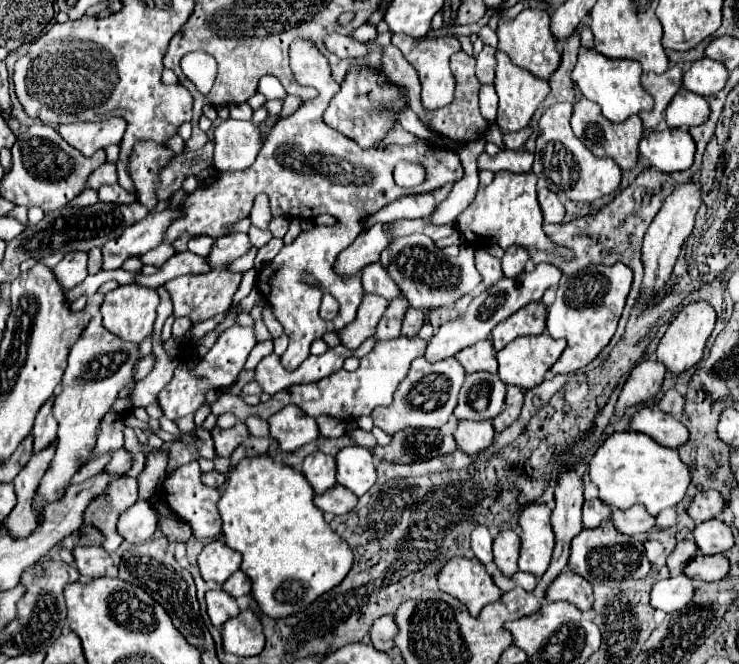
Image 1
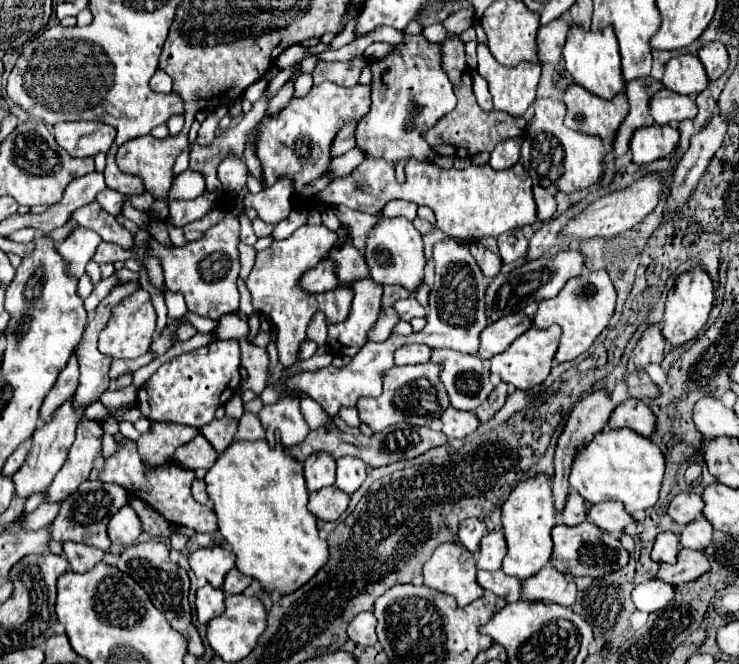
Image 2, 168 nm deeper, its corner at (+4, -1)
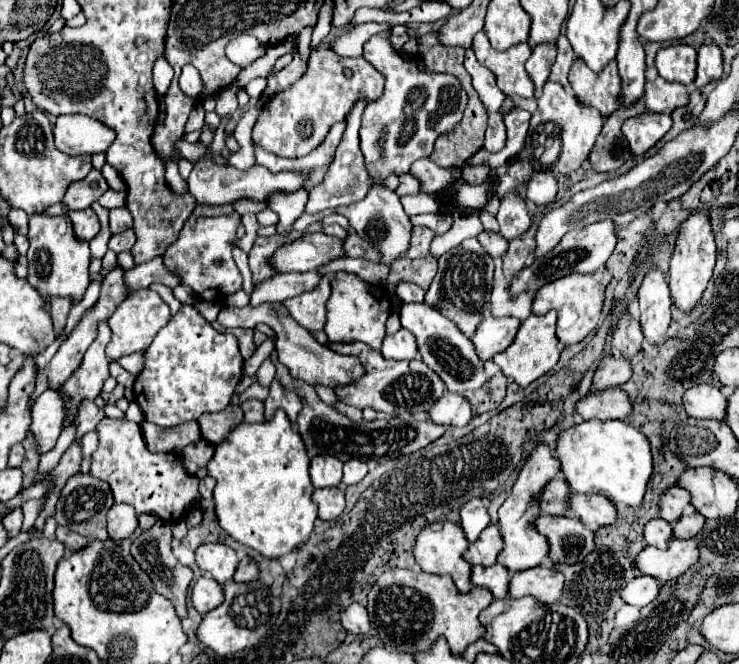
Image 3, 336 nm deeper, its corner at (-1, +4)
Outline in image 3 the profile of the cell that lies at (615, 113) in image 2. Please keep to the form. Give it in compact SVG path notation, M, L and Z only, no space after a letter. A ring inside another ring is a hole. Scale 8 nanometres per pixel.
M575 59L569 71L569 83L583 105L591 105L601 111L601 115L609 115L619 109L619 75L617 61L607 63L603 71L591 71L583 59Z

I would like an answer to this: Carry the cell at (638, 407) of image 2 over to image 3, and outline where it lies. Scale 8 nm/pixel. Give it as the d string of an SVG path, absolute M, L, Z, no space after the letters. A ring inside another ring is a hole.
M611 387L597 393L589 391L575 403L575 411L581 419L625 419L631 411L631 403L625 391Z

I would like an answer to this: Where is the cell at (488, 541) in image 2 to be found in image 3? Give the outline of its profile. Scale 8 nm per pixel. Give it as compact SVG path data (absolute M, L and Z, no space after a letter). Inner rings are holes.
M489 523L479 535L479 539L467 547L463 559L469 565L493 565L501 549L503 549L503 537L499 533L499 527L495 523Z

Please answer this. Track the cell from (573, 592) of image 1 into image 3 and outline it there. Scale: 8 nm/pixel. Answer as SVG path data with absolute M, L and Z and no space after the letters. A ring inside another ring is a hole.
M535 567L519 571L511 575L509 581L509 597L521 599L529 595L543 605L557 603L561 589L563 589L563 575L559 571L553 571L551 567Z

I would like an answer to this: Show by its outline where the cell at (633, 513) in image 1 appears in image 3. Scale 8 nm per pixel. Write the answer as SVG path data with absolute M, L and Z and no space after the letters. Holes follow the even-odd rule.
M571 493L569 511L577 515L591 531L597 531L599 527L617 521L617 509L611 505L611 501L603 499L603 495Z

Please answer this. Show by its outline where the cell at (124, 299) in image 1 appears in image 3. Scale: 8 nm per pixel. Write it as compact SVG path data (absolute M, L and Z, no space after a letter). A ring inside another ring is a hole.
M139 289L133 291L117 309L115 313L109 317L109 327L113 331L113 337L105 349L109 359L119 359L123 355L131 355L135 351L145 351L153 337L159 333L159 329L163 329L171 319L171 311L169 305L151 289Z

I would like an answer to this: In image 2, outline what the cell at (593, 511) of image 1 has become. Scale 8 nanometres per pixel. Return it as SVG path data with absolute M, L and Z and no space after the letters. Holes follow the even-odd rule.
M570 492L562 518L568 526L578 526L588 518L588 504L582 500L582 496L578 496L578 492Z

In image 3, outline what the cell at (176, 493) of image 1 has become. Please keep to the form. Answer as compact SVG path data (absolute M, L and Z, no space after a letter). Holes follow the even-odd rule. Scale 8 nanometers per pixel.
M103 417L95 431L99 435L99 447L91 455L91 475L109 483L115 503L129 503L137 513L151 513L163 521L173 521L181 519L201 501L197 491L199 479L185 471L181 457L173 453L151 453L137 423Z

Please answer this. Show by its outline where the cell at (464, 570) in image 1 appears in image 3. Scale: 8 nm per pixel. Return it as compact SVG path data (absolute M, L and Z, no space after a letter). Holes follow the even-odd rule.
M435 521L435 523L429 523L425 529L421 529L421 533L417 535L415 539L415 547L413 547L413 553L415 553L415 559L419 563L419 567L425 571L425 573L435 573L435 575L451 575L455 587L461 591L461 593L467 593L473 585L469 581L469 575L471 575L471 565L461 557L465 551L467 551L467 537L463 535L463 529L457 525L457 523L451 523L451 521Z

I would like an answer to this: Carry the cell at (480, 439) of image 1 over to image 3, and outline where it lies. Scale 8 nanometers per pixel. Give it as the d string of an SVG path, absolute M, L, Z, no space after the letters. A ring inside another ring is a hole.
M445 391L441 399L435 401L435 405L429 409L431 421L439 423L439 425L453 425L453 427L465 427L469 423L469 419L473 417L471 413L471 405L469 401L459 395L459 393L451 393Z

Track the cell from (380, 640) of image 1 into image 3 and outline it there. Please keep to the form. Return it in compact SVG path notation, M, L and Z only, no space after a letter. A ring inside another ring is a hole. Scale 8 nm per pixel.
M351 603L343 613L341 613L341 625L355 635L365 635L371 629L367 609L359 603Z

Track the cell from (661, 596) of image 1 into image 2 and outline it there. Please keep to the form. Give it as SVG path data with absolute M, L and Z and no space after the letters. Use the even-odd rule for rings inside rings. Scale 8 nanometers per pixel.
M654 578L654 580L648 580L634 588L632 602L642 612L658 612L674 598L674 592L676 592L676 588L672 584Z

